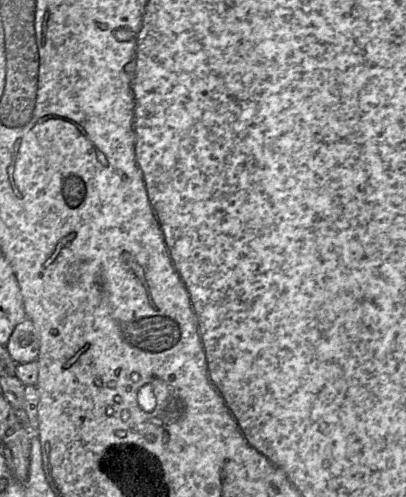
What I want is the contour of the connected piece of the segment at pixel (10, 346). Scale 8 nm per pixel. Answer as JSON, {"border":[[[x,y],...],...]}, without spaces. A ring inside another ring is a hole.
{"border":[[[26,317],[15,326],[6,344],[6,349],[17,364],[32,362],[39,353],[39,334],[34,322]]]}

